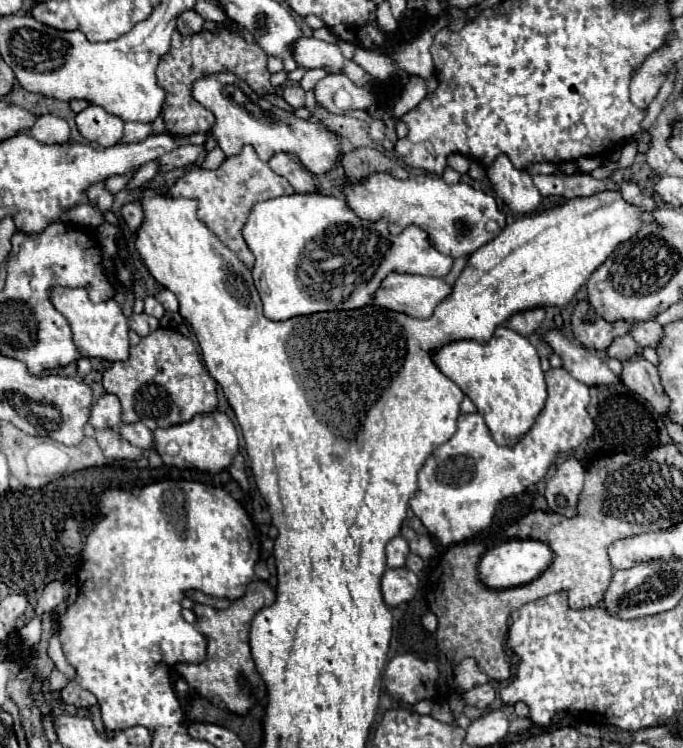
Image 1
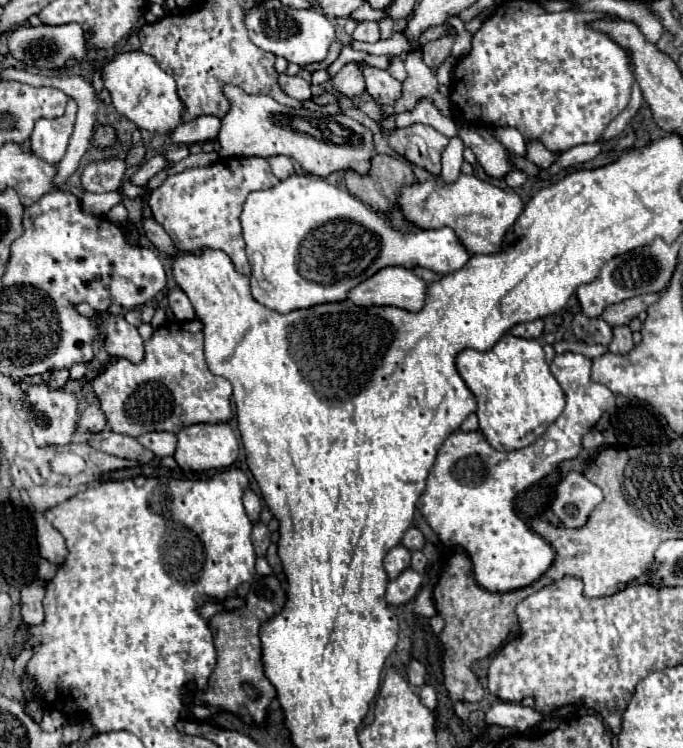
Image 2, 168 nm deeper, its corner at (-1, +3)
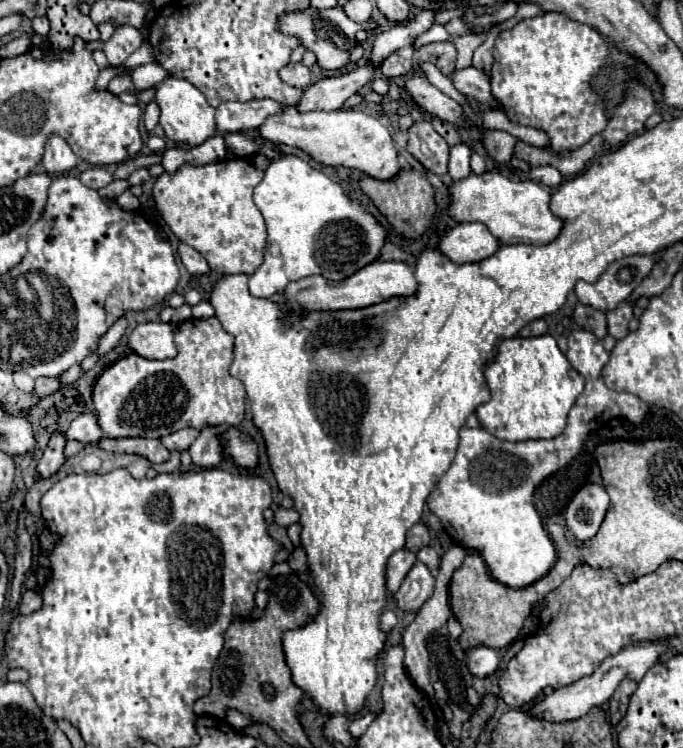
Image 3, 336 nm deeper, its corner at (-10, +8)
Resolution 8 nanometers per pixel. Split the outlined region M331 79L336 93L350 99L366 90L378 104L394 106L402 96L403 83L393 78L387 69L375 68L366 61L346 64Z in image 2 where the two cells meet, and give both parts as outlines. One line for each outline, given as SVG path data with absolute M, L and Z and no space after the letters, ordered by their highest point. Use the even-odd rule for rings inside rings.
M356 61L346 64L338 74L332 76L332 83L337 94L353 99L366 90L362 68L368 65L366 61Z
M365 65L362 68L366 91L378 104L394 106L402 96L403 83L393 78L387 69Z

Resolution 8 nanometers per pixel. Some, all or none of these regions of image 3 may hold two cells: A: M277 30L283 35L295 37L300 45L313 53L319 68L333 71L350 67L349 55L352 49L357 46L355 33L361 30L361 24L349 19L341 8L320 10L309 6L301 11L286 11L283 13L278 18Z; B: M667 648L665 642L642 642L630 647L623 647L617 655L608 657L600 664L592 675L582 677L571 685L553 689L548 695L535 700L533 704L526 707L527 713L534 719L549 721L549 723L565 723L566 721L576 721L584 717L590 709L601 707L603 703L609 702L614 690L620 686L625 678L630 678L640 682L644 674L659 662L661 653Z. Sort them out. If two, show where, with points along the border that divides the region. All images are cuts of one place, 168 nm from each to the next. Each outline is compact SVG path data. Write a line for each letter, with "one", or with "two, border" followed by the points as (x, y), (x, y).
A: one
B: one

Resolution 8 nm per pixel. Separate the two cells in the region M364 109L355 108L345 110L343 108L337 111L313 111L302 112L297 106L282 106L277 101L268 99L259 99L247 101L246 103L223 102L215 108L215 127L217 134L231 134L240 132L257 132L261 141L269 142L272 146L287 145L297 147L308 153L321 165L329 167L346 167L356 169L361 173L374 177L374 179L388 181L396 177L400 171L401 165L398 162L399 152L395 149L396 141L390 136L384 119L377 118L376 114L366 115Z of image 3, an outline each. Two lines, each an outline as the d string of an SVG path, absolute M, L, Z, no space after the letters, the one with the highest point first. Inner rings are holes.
M268 99L247 101L246 103L223 102L215 108L217 134L253 132L262 125L269 115L280 110L281 103Z
M282 106L276 113L269 115L255 132L261 141L269 142L272 146L287 145L297 147L308 153L321 165L329 167L346 167L356 169L361 173L374 177L374 179L388 181L396 177L400 171L401 165L398 162L399 152L395 149L396 141L390 136L384 119L377 118L376 114L366 115L364 109L355 108L345 110L343 108L337 111L313 111L302 112L297 106Z

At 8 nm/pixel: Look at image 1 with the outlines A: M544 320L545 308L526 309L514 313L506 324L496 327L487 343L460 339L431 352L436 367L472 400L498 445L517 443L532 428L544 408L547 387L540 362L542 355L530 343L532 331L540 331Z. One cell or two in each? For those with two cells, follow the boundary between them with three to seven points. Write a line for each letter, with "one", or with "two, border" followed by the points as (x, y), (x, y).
A: two, border (505, 325), (515, 332), (520, 332), (530, 337)

